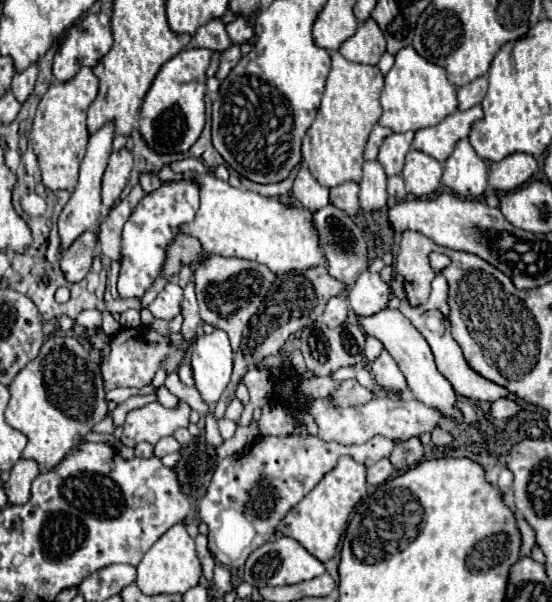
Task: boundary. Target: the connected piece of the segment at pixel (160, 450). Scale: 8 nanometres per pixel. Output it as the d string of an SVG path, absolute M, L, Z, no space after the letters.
M170 435L170 437L164 437L164 439L160 439L160 441L156 443L154 455L156 455L156 457L164 457L166 453L172 453L172 451L178 451L178 449L180 449L180 443Z

